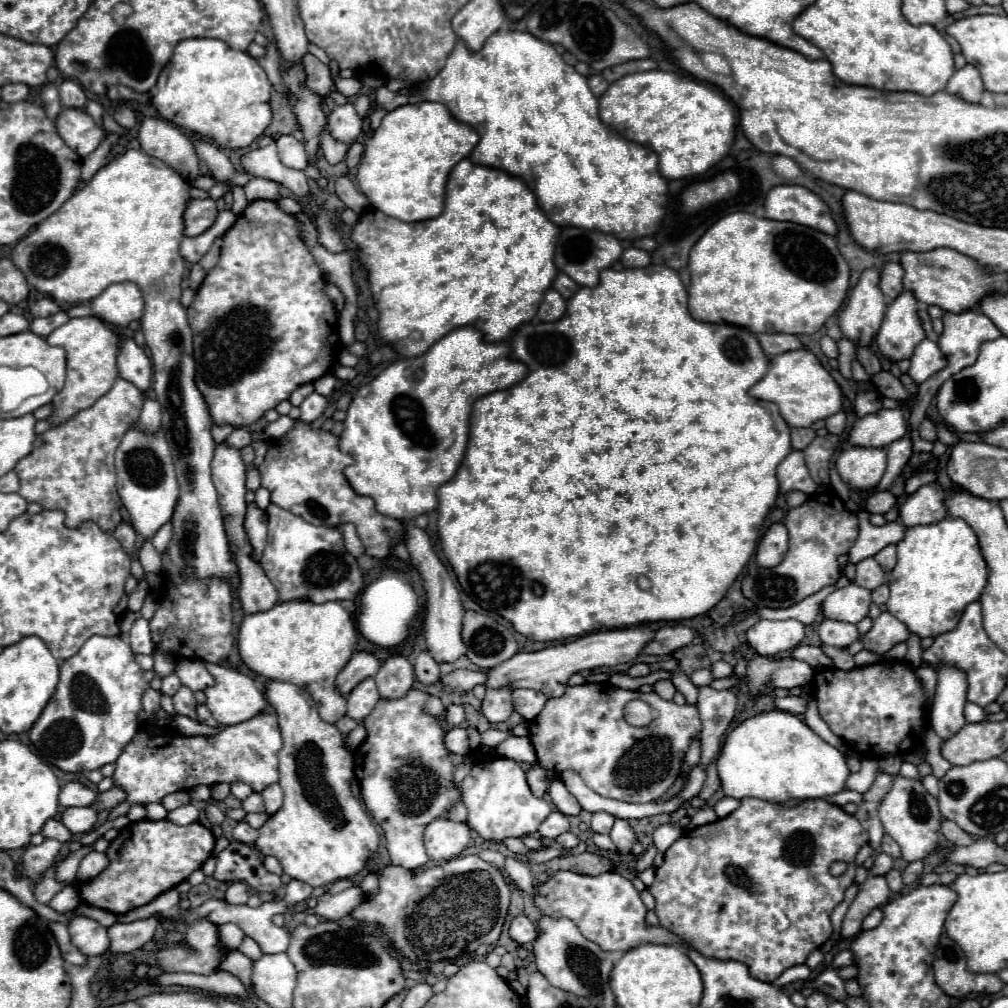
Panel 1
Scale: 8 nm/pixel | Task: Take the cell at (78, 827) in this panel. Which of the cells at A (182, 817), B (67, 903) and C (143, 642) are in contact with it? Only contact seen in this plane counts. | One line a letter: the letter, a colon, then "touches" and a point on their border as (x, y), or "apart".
A: apart
B: apart
C: apart

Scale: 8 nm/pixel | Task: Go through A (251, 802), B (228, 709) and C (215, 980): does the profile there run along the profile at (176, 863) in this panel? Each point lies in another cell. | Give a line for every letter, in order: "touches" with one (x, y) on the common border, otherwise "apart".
A: apart
B: apart
C: apart

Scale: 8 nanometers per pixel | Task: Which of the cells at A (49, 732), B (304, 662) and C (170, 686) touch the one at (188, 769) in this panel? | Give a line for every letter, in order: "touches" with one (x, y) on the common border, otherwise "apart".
A: touches (127, 744)
B: apart
C: apart

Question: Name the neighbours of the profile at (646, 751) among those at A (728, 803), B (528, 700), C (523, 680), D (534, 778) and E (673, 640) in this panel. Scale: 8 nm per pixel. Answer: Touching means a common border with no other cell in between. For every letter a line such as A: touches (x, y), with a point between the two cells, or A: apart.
A: apart
B: touches (540, 711)
C: touches (559, 696)
D: touches (545, 770)
E: apart

